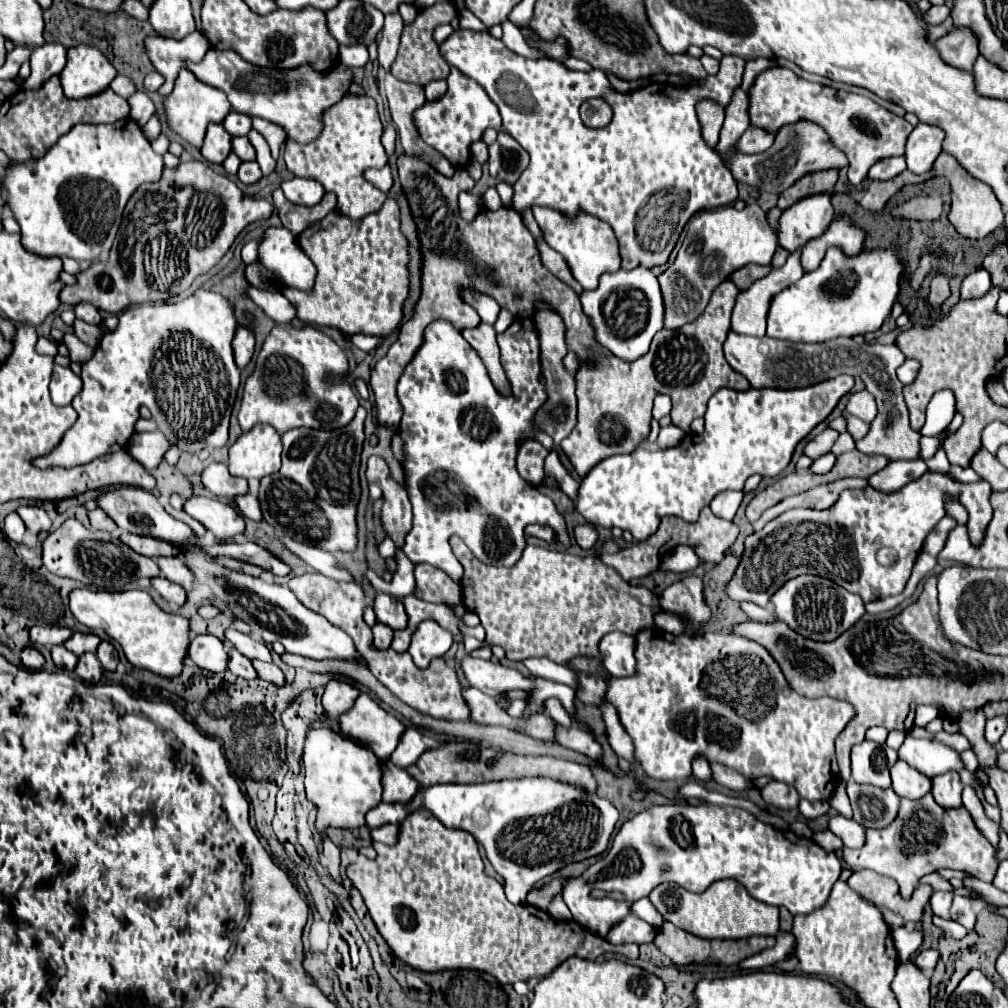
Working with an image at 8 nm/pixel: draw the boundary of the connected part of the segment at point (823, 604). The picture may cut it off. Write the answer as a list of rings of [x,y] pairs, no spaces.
[[[796,576],[772,594],[776,618],[786,622],[794,632],[802,634],[842,634],[850,630],[864,616],[864,602],[858,594],[844,590],[828,578],[820,576]]]

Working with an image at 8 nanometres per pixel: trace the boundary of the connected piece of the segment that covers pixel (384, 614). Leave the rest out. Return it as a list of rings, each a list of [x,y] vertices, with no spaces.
[[[378,594],[374,600],[374,612],[378,622],[390,626],[392,630],[402,630],[408,624],[408,614],[404,610],[404,604],[400,598],[394,598],[390,594]]]

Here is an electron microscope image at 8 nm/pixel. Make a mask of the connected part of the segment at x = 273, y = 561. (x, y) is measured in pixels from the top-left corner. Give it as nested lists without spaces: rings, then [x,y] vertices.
[[[222,542],[216,546],[202,546],[202,550],[206,550],[206,554],[214,554],[214,556],[232,556],[238,560],[246,560],[250,564],[262,566],[270,572],[274,572],[276,576],[288,576],[292,572],[292,568],[288,564],[284,564],[278,556],[274,556],[270,550],[254,544],[254,542]]]

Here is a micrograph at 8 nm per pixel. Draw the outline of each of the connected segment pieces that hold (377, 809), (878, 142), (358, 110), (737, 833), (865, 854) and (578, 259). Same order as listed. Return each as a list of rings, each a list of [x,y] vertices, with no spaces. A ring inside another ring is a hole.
[[[536,776],[486,784],[436,784],[420,788],[406,804],[380,802],[380,806],[374,806],[366,814],[366,824],[370,828],[388,822],[400,824],[420,806],[434,812],[442,824],[468,830],[484,846],[488,860],[506,880],[504,890],[512,904],[524,904],[528,890],[562,866],[602,854],[618,820],[618,810],[608,800],[588,794],[582,786]]]
[[[774,66],[756,78],[754,86],[750,88],[748,112],[750,112],[750,122],[754,126],[760,126],[774,134],[780,130],[780,126],[796,122],[800,118],[818,122],[822,128],[826,128],[832,142],[846,152],[850,160],[848,180],[854,186],[858,186],[866,178],[874,162],[888,156],[902,156],[906,138],[914,128],[904,118],[878,106],[870,98],[808,82],[782,66]]]
[[[348,94],[342,98],[342,102],[338,102],[338,106],[332,106],[326,112],[326,126],[320,138],[310,144],[296,144],[290,140],[286,142],[284,160],[292,174],[314,178],[324,186],[324,190],[334,192],[338,196],[340,214],[348,216],[350,220],[360,220],[370,212],[378,212],[386,200],[386,194],[382,194],[362,176],[366,168],[382,168],[388,162],[388,156],[380,142],[382,132],[384,130],[376,100],[364,94]]]
[[[666,804],[652,806],[624,822],[608,854],[592,864],[584,876],[572,878],[562,896],[574,922],[590,934],[606,938],[608,930],[628,916],[628,904],[648,896],[658,882],[676,882],[690,892],[700,892],[718,878],[736,878],[754,898],[784,906],[796,916],[824,906],[840,872],[842,858],[836,852],[828,852],[790,830],[772,828],[742,808]],[[592,888],[620,892],[624,898],[592,898]]]
[[[926,794],[920,800],[904,798],[900,812],[890,826],[882,830],[868,830],[866,846],[856,850],[845,847],[842,850],[842,858],[852,870],[868,868],[894,878],[904,898],[912,894],[924,874],[932,874],[940,868],[962,870],[966,874],[978,876],[984,882],[992,882],[998,868],[996,848],[978,830],[970,812],[964,806],[946,810],[936,804],[932,794]]]
[[[533,206],[534,218],[544,234],[544,240],[550,244],[550,248],[554,248],[556,252],[560,252],[566,260],[566,264],[570,266],[574,278],[580,282],[580,286],[584,290],[594,290],[598,286],[598,278],[606,272],[618,272],[620,270],[620,252],[618,252],[618,240],[612,232],[612,228],[602,222],[600,218],[580,210],[576,216],[566,216],[560,214],[552,208],[544,208]]]

